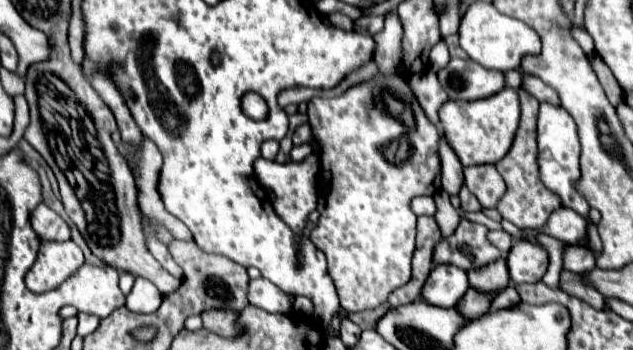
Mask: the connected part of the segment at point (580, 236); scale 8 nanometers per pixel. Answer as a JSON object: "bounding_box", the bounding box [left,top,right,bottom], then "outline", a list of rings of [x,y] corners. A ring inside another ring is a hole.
{"bounding_box":[533,208,593,250],"outline":[[[557,208],[545,226],[533,230],[533,236],[537,234],[553,236],[565,246],[585,246],[593,250],[589,242],[589,220],[571,208]]]}

